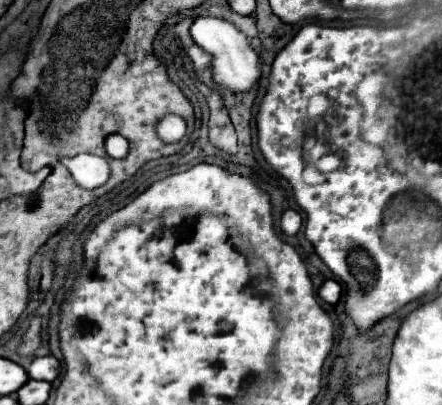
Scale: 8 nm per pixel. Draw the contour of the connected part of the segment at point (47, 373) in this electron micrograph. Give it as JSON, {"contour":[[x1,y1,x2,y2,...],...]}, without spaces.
{"contour":[[43,356,43,358,35,358,27,370,29,376,33,376,35,380,47,380,53,382,61,372,61,364,55,356]]}

